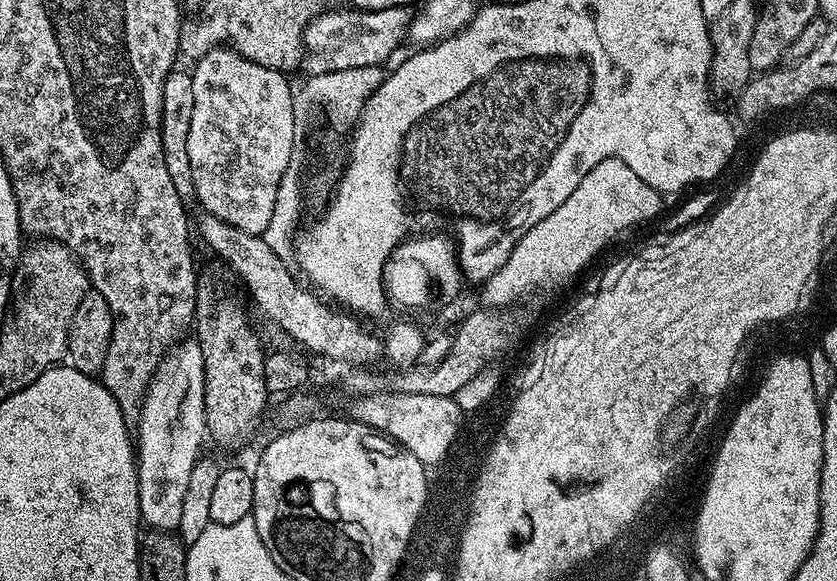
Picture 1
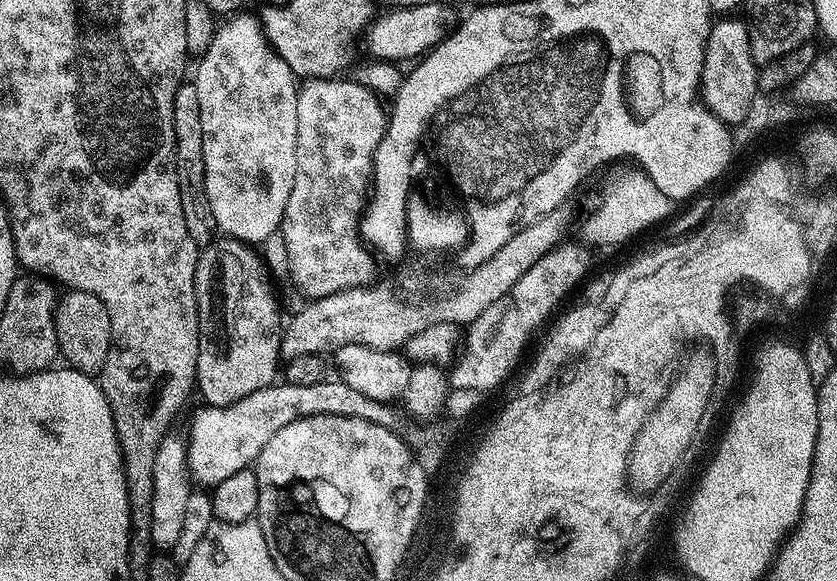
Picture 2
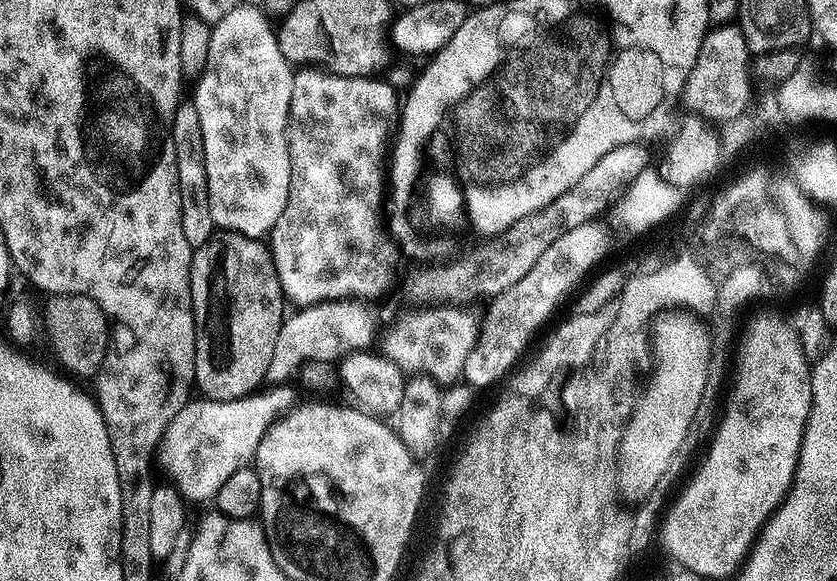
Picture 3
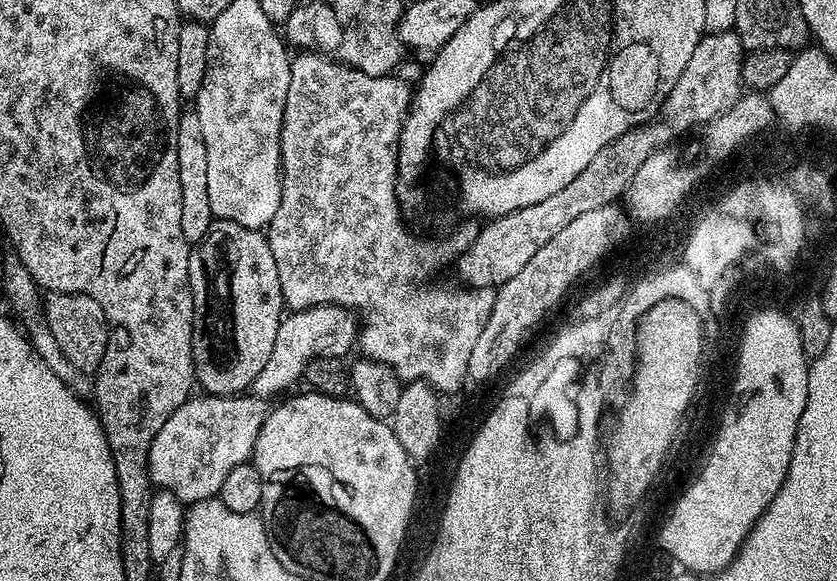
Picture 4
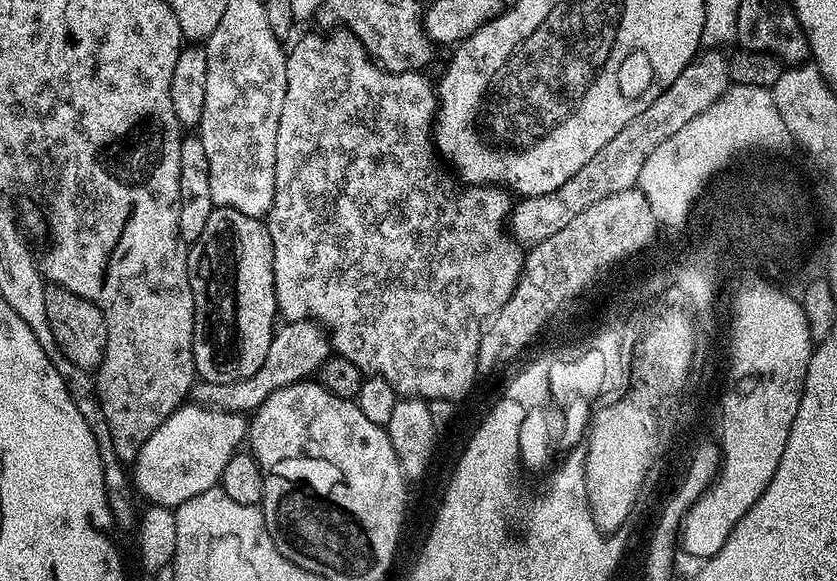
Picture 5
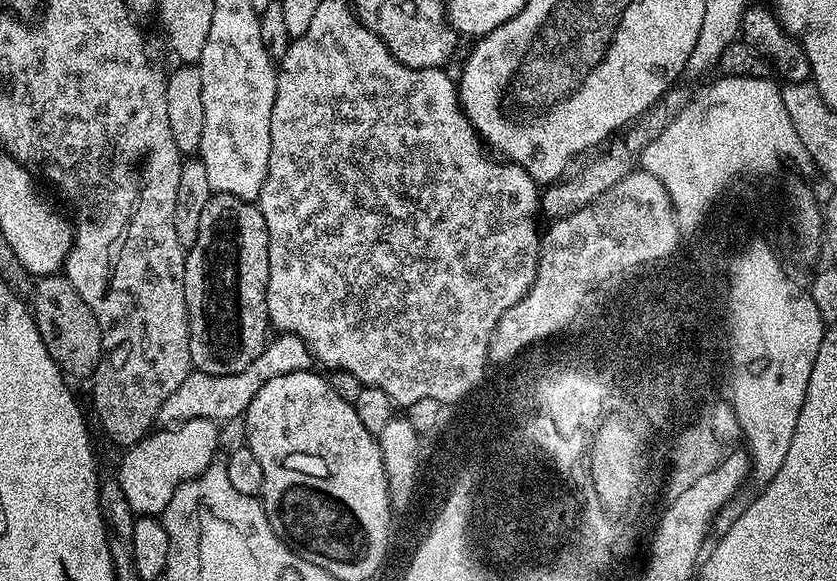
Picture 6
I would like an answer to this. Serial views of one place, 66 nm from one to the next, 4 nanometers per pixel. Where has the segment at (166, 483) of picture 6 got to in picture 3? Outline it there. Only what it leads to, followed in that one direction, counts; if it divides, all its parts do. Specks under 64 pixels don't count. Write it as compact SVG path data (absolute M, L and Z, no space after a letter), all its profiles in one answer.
M268 386L263 390L253 392L250 396L243 396L237 400L192 398L189 399L186 406L182 406L182 410L178 410L178 414L174 414L170 426L164 431L162 456L164 452L164 460L168 463L174 476L172 478L173 483L185 501L215 501L218 490L222 490L226 478L230 478L230 474L234 474L234 470L247 468L255 461L256 451L264 435L268 433L268 428L297 407L297 389L288 387L292 386Z

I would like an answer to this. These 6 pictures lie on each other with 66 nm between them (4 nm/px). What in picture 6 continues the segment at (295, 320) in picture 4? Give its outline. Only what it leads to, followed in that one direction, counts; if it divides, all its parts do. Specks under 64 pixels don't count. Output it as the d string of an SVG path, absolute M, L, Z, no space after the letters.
M287 334L277 335L275 338L277 340L267 341L264 351L258 358L254 358L254 362L250 362L250 366L234 374L208 374L193 370L186 382L182 382L182 386L178 386L178 390L174 390L174 394L170 394L166 402L162 402L156 420L164 426L184 424L188 420L239 421L247 412L254 394L258 394L258 390L262 390L262 386L266 386L270 378L278 378L278 374L303 372L313 367L312 351L304 345L302 338Z

